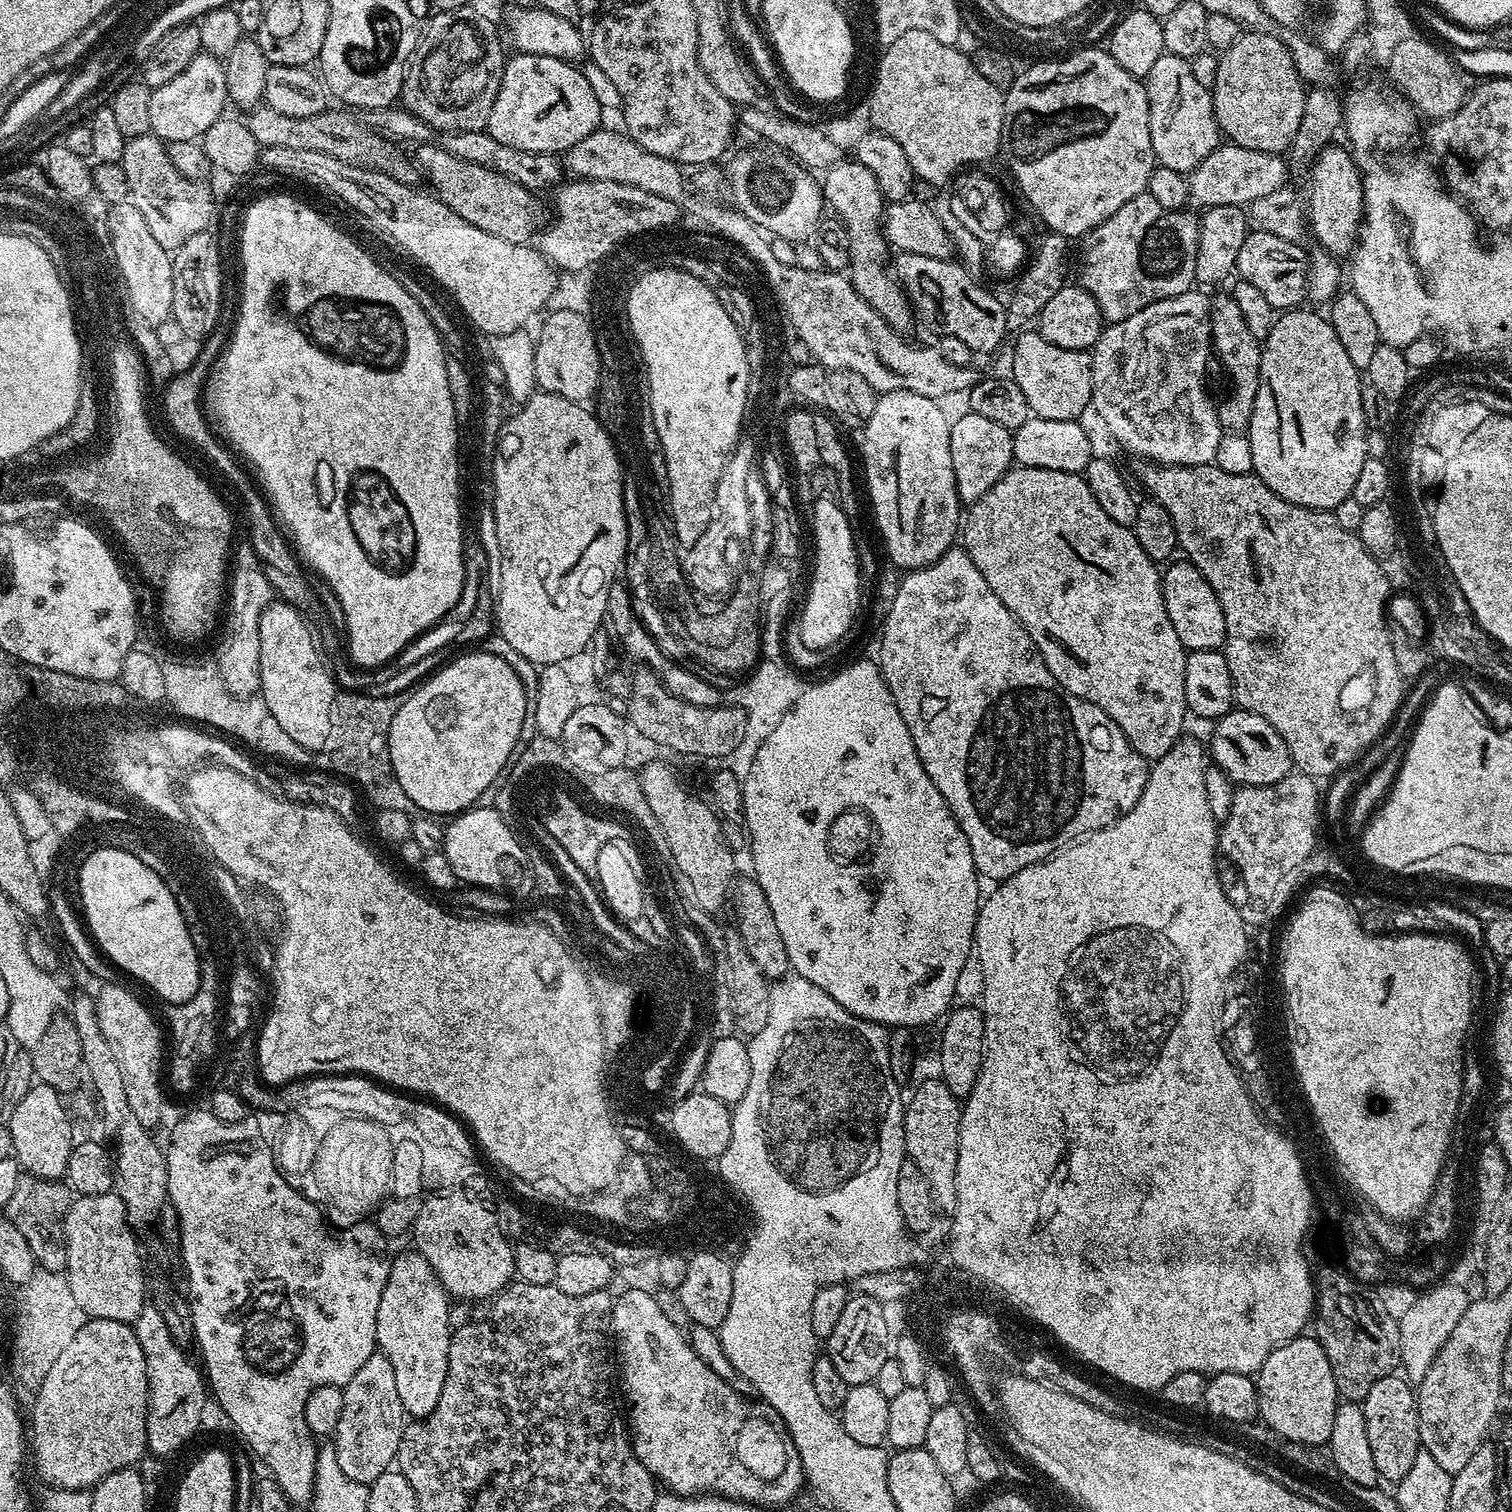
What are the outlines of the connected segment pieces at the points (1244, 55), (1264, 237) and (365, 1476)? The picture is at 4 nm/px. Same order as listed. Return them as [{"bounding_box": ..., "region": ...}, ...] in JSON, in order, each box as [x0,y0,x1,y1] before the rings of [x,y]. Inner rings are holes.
[{"bounding_box":[1212,31,1308,154],"region":[[[1245,31],[1226,51],[1219,53],[1218,82],[1212,87],[1212,105],[1221,133],[1231,143],[1249,148],[1284,154],[1292,147],[1292,139],[1298,131],[1304,113],[1308,93],[1302,79],[1298,61],[1292,52],[1280,40],[1279,35],[1271,31]]]},{"bounding_box":[1236,231,1308,310],"region":[[[1249,231],[1246,242],[1242,242],[1242,250],[1238,254],[1236,272],[1239,279],[1251,282],[1270,302],[1270,306],[1277,310],[1292,310],[1305,303],[1308,290],[1308,252],[1300,249],[1297,242],[1286,242],[1286,238],[1274,238],[1274,234],[1262,234]]]},{"bounding_box":[332,1350,406,1486],"region":[[[377,1350],[350,1382],[343,1385],[343,1390],[342,1418],[332,1438],[336,1462],[346,1478],[370,1486],[395,1463],[404,1433],[406,1413],[395,1385],[394,1366]]]}]

